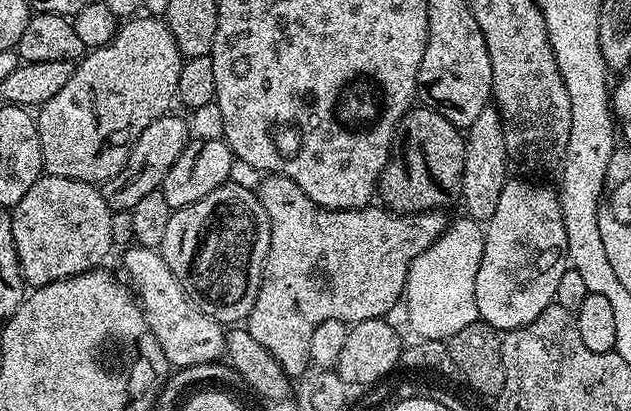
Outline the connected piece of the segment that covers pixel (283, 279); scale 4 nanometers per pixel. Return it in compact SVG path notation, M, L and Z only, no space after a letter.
M270 175L262 183L262 188L257 188L256 194L258 200L264 205L264 213L268 213L268 221L270 222L270 244L268 245L268 257L266 258L266 268L262 274L262 288L256 297L256 305L252 305L250 315L244 321L247 331L252 333L252 337L256 337L256 341L260 341L260 345L264 345L264 349L268 349L268 353L283 367L283 371L289 377L297 377L304 374L308 370L310 363L310 354L308 353L308 345L312 341L312 333L316 330L316 325L320 325L320 321L332 321L333 319L342 319L348 325L359 323L365 319L381 319L389 316L390 310L394 306L399 306L400 300L403 298L406 290L406 274L412 265L412 261L424 253L424 249L428 249L428 245L436 242L440 236L445 233L448 226L448 219L445 219L441 210L421 211L415 215L399 215L397 211L387 209L382 205L371 205L368 207L360 207L356 211L333 211L327 207L316 205L316 201L312 201L312 197L308 197L308 193L304 193L304 189L300 189L300 185L296 185L296 181L288 181L288 177L283 175Z

